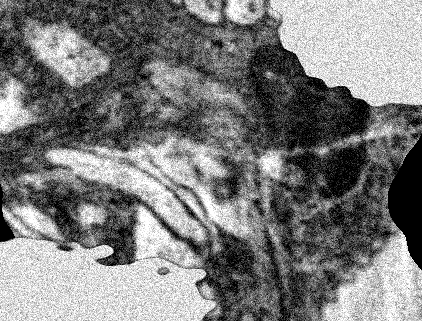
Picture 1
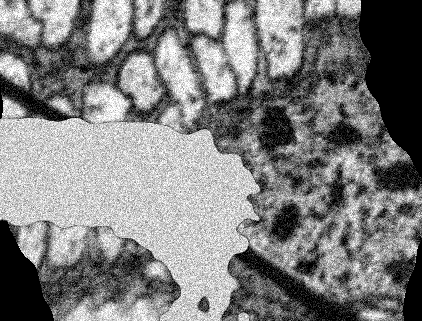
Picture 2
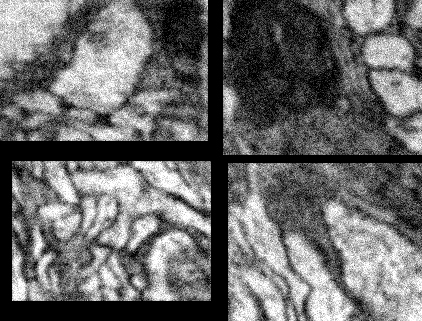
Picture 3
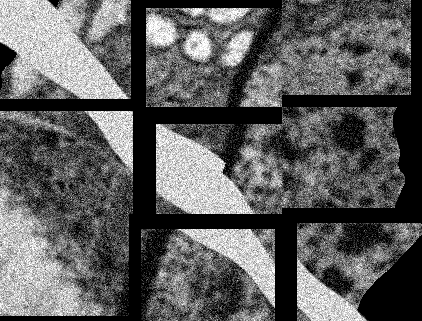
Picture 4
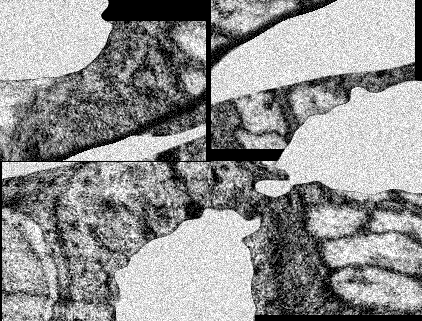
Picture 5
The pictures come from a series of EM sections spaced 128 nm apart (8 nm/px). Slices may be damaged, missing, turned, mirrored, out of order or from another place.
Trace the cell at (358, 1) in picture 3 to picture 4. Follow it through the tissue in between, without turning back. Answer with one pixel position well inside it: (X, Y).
(112, 10)

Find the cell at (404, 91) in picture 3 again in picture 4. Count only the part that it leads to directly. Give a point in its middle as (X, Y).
(197, 49)

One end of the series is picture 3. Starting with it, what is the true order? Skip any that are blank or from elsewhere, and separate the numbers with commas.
3, 1, 4, 5, 2

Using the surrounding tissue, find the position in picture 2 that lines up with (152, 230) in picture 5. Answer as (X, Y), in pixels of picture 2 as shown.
(282, 213)

